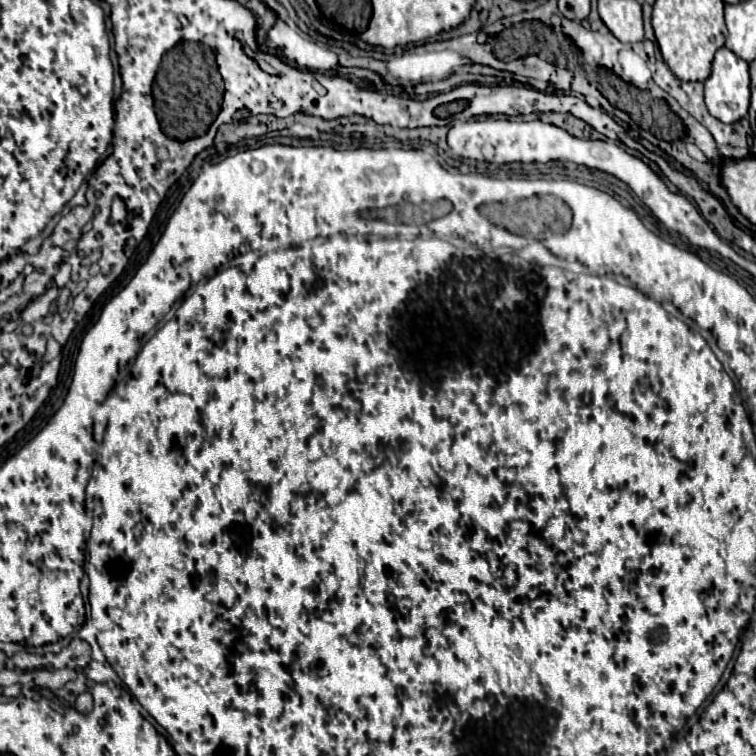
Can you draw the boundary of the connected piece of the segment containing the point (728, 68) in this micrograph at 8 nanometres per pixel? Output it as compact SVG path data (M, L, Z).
M720 47L712 61L712 73L704 81L704 93L706 93L706 107L710 115L720 119L722 123L734 123L742 119L748 113L750 105L750 77L748 77L748 63L740 59L736 53L732 53L726 47Z

